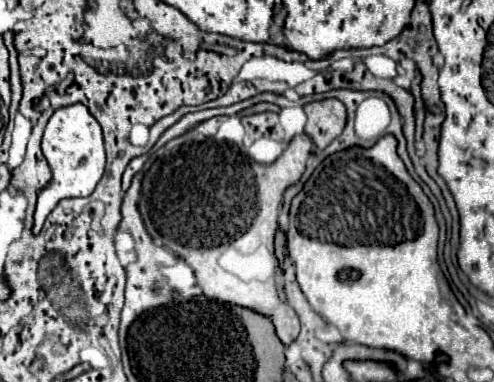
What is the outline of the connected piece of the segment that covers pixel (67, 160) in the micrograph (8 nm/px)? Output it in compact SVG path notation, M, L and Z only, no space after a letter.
M80 102L72 104L72 106L62 106L50 116L44 136L42 136L42 152L52 168L52 182L38 194L32 234L38 234L42 230L46 216L50 214L50 210L56 206L58 200L92 194L92 190L96 188L98 180L102 178L104 166L106 166L100 124L88 112L88 108Z

